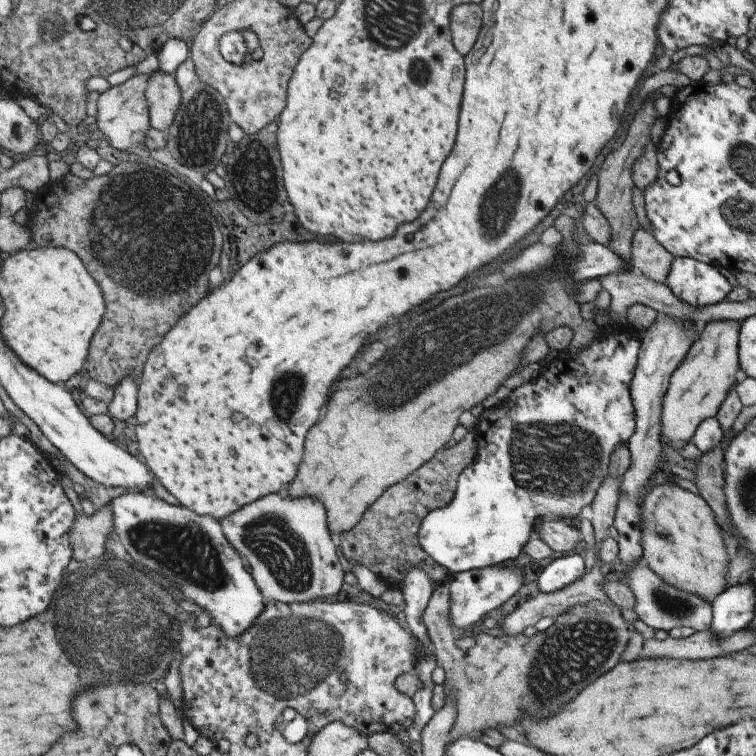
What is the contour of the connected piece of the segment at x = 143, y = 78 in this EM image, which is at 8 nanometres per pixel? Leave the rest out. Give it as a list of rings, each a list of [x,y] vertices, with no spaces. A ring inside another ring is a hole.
[[[154,72],[148,74],[136,74],[126,80],[121,85],[111,86],[106,92],[100,93],[98,102],[96,102],[96,118],[91,120],[94,126],[106,136],[106,140],[116,148],[116,150],[130,150],[134,146],[138,148],[144,146],[146,134],[150,130],[149,123],[149,106],[145,96],[148,88],[148,78]],[[96,124],[96,125],[95,125]]]

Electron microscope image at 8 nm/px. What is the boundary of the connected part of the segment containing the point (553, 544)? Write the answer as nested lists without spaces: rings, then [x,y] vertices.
[[[541,521],[536,524],[535,530],[553,552],[568,552],[584,542],[580,529],[567,521]]]

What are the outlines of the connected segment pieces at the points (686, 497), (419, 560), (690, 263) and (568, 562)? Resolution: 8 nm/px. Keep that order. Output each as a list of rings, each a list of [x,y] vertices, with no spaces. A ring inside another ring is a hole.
[[[658,480],[642,496],[640,516],[643,563],[674,588],[712,604],[727,589],[725,577],[730,559],[725,532],[708,502],[694,492]]]
[[[468,432],[464,440],[458,441],[450,448],[438,450],[433,459],[428,459],[428,462],[414,470],[408,478],[389,486],[380,498],[366,509],[352,530],[336,538],[343,556],[352,568],[362,565],[374,572],[376,578],[384,582],[384,590],[401,590],[404,574],[410,568],[424,570],[435,586],[449,583],[452,580],[452,572],[433,562],[420,548],[418,529],[426,514],[444,508],[452,502],[458,478],[475,461],[477,450],[475,435]]]
[[[674,257],[666,284],[682,302],[694,308],[726,301],[733,289],[718,268],[692,257]]]
[[[578,554],[562,556],[551,561],[539,575],[537,587],[540,593],[550,594],[580,580],[586,572],[584,558]]]

